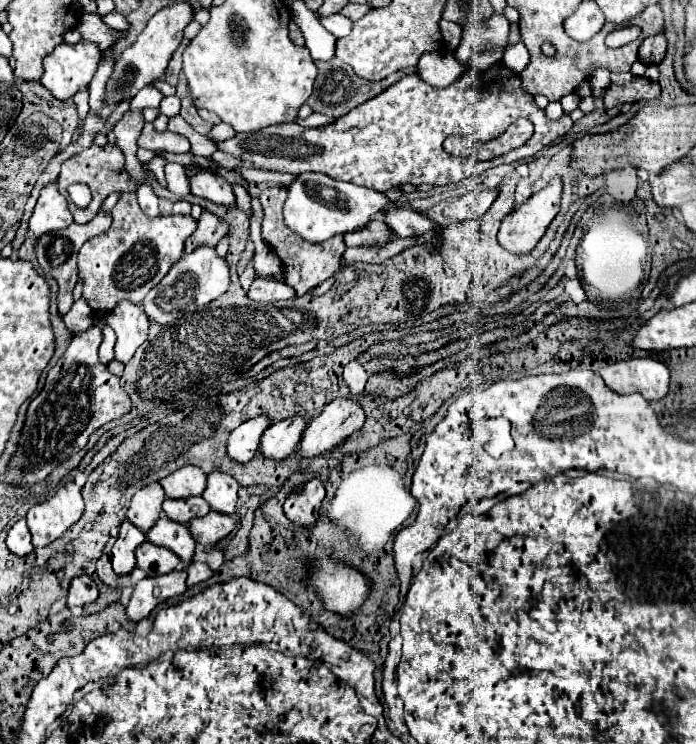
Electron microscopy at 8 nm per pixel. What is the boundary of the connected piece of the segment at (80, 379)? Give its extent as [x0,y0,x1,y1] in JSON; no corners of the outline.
[8,327,130,485]

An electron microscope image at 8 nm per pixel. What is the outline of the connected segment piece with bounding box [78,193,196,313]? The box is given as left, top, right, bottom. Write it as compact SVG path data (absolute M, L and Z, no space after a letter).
M124 193L112 209L112 227L86 241L78 253L78 271L84 281L82 297L98 313L110 313L120 299L140 303L146 293L160 283L172 263L184 253L184 243L196 229L192 215L158 215L148 217L140 211L134 193Z

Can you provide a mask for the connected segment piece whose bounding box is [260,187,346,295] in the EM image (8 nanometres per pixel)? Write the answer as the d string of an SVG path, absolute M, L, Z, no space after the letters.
M268 187L260 193L260 203L264 209L264 223L262 223L262 237L264 241L276 251L276 255L282 261L284 267L284 283L292 285L296 289L296 295L304 295L310 289L314 289L316 285L320 285L324 279L336 275L342 267L340 267L340 255L344 255L346 251L346 243L342 235L334 235L332 239L312 245L302 241L294 231L290 231L282 219L282 205L286 201L286 187Z

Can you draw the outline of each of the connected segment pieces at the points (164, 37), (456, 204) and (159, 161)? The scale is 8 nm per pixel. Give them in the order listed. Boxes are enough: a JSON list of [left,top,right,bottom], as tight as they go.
[[106,1,194,105],[444,187,500,221],[142,155,166,187]]

